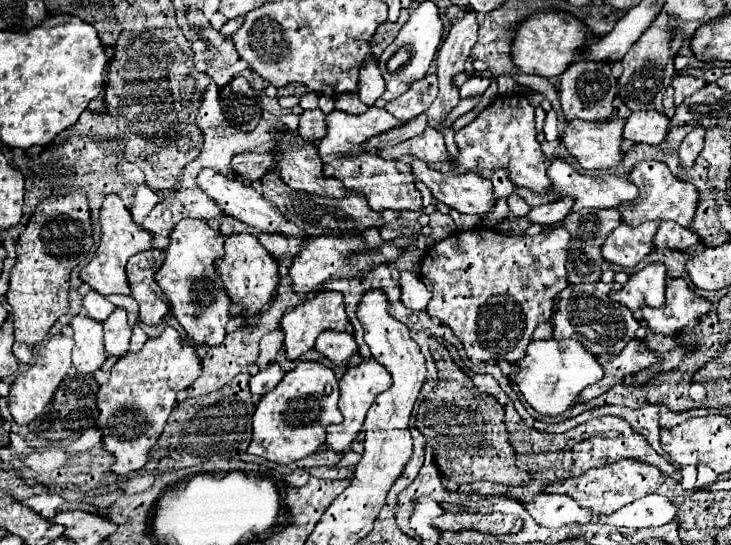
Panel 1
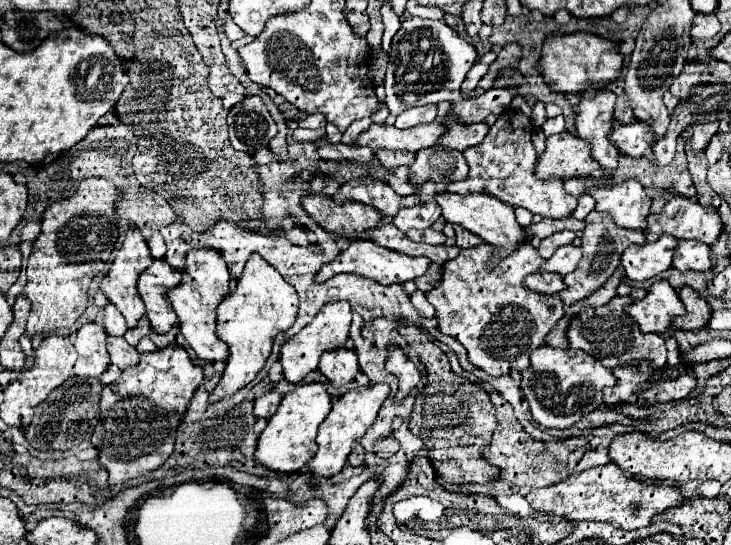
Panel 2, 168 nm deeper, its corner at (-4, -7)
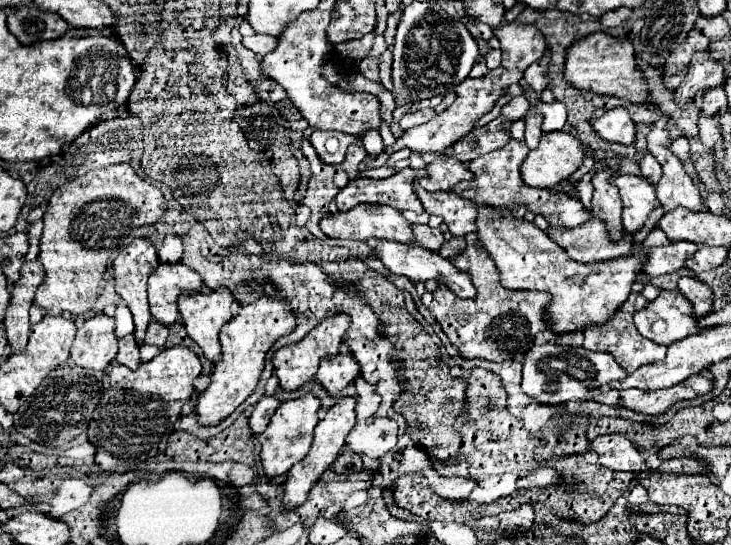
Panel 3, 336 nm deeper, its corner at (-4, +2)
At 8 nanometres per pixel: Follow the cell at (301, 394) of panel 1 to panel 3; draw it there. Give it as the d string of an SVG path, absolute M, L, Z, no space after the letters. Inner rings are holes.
M307 392L301 398L283 402L275 410L267 430L257 436L257 440L261 444L261 462L263 462L263 470L265 470L267 478L275 478L275 476L281 476L281 474L289 472L289 468L295 462L299 462L307 456L311 440L313 440L313 428L319 422L319 416L317 416L319 408L321 408L319 398L313 392Z

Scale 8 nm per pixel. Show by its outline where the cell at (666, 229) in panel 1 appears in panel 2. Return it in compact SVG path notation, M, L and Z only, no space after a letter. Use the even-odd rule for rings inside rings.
M679 241L675 255L673 255L673 267L679 271L707 271L711 269L711 247L699 241Z

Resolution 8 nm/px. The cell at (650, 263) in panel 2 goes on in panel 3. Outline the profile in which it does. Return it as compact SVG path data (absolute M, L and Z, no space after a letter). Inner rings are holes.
M671 242L667 246L655 246L647 250L647 260L643 262L643 272L647 276L661 276L685 266L685 258L691 258L697 250L693 242Z

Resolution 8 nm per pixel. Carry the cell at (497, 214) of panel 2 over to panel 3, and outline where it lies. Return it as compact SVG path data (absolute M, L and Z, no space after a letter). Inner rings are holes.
M487 204L477 206L477 236L481 246L489 252L489 258L495 262L505 288L541 290L553 296L547 306L547 318L553 322L551 330L555 334L583 330L593 322L607 322L627 300L631 284L635 282L637 272L641 272L641 262L645 260L645 252L637 252L609 262L575 262L533 222L517 218L509 208L497 210Z

